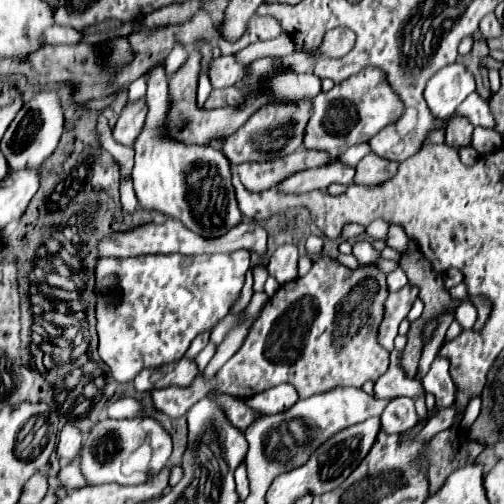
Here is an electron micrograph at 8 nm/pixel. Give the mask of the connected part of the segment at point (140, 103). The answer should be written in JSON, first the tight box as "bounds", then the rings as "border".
{"bounds":[113,98,147,146],"border":[[[145,98],[129,102],[121,112],[121,120],[117,120],[113,128],[113,138],[123,146],[133,146],[137,136],[141,134],[141,128],[145,126],[145,116],[147,116]]]}

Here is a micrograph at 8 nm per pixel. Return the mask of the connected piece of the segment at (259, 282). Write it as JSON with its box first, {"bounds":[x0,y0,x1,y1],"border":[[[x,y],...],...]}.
{"bounds":[253,266,267,292],"border":[[[257,266],[255,270],[253,270],[253,292],[261,292],[263,290],[263,284],[265,284],[265,280],[267,280],[267,270],[263,268],[263,266]]]}

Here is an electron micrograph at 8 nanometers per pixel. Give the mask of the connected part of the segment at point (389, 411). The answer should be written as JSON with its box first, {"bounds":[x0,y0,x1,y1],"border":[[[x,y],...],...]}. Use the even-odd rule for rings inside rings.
{"bounds":[381,398,417,434],"border":[[[395,398],[381,414],[381,427],[387,434],[407,432],[417,424],[417,412],[411,398]],[[413,414],[413,416],[411,416]],[[401,422],[401,424],[399,424]]]}

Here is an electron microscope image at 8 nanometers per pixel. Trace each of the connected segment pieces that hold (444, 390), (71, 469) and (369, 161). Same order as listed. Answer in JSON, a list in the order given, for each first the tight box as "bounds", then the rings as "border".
[{"bounds":[423,356,457,408],"border":[[[437,356],[429,368],[429,372],[423,376],[423,388],[425,392],[435,394],[437,398],[437,408],[451,406],[455,402],[457,388],[449,376],[449,360]]]},{"bounds":[61,466,87,490],"border":[[[65,466],[65,468],[61,470],[61,482],[63,482],[63,486],[65,486],[67,490],[87,486],[87,478],[79,472],[79,468],[81,468],[81,466],[77,466],[77,470],[75,470],[75,466]]]},{"bounds":[355,154,397,186],"border":[[[367,154],[355,168],[355,184],[363,184],[363,186],[377,186],[387,182],[389,178],[393,178],[397,174],[397,164],[393,164],[391,160],[381,160],[373,154]]]}]

